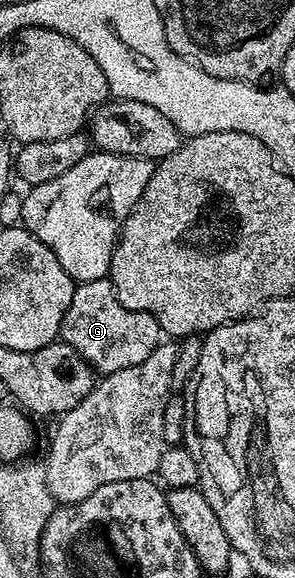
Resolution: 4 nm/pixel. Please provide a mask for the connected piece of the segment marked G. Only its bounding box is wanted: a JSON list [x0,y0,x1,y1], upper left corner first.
[59,278,162,374]

